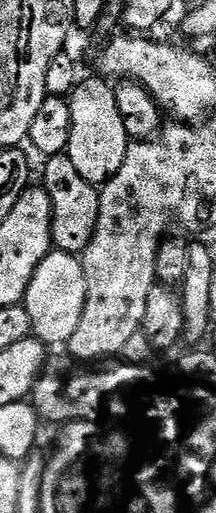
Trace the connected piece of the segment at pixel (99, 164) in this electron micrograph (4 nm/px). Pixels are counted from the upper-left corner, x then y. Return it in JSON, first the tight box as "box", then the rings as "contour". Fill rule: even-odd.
{"box":[66,79,130,186],"contour":[[[81,79],[70,93],[72,125],[66,155],[86,182],[103,186],[111,176],[118,174],[118,170],[122,170],[122,158],[126,158],[130,141],[126,125],[122,123],[122,114],[118,114],[115,87],[107,79],[95,79]]]}

